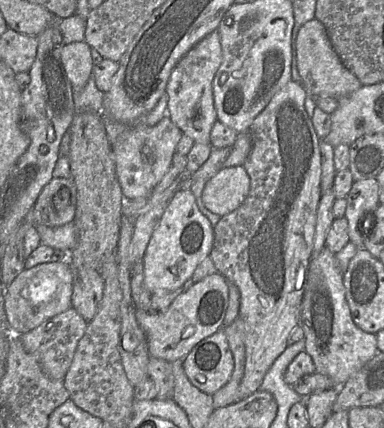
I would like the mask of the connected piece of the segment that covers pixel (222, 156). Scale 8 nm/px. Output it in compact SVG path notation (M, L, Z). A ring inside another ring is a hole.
M232 147L213 148L206 162L190 176L190 190L195 196L197 206L213 227L221 217L205 207L202 201L202 192L205 184L223 168L223 163L230 155L231 150Z

